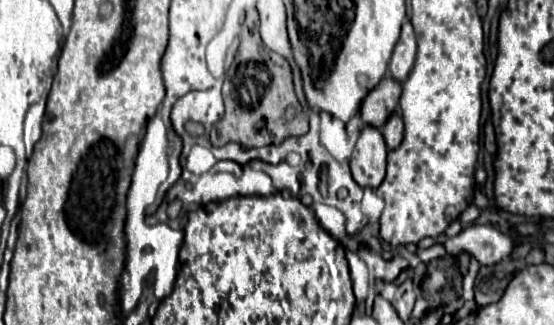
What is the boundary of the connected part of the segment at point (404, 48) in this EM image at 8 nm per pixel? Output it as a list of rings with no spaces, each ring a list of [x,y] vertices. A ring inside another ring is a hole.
[[[404,22],[400,40],[394,46],[390,66],[388,66],[390,78],[394,78],[396,82],[404,82],[408,78],[408,74],[412,72],[414,62],[416,62],[416,36],[414,36],[412,24]]]

